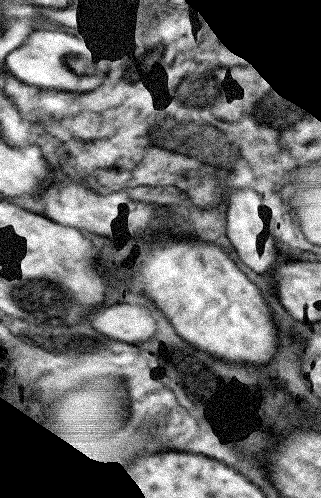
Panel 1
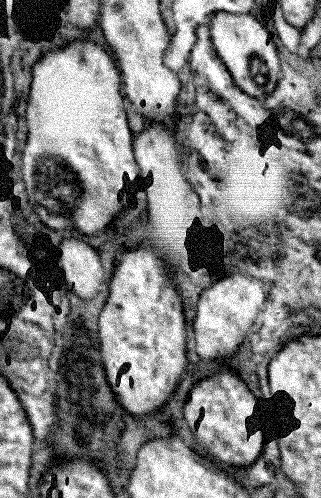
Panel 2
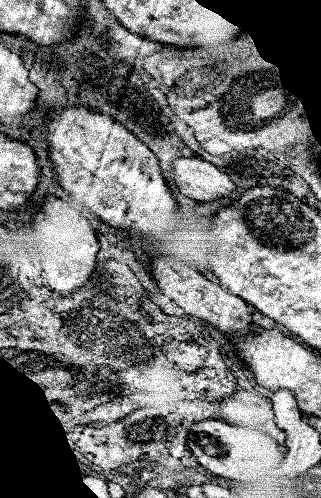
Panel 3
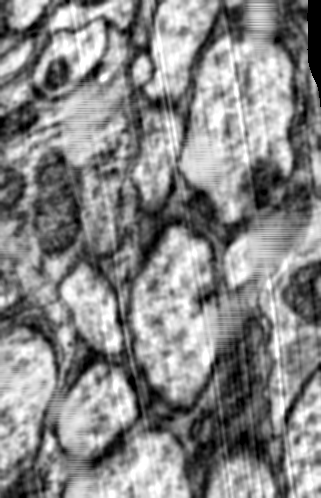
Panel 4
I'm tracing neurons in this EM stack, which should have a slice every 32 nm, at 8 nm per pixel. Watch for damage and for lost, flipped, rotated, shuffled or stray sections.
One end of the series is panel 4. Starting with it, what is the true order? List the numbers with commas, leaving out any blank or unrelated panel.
4, 1, 2, 3

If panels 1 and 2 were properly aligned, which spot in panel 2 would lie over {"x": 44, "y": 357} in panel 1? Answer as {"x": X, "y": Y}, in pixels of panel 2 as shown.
{"x": 5, "y": 227}

